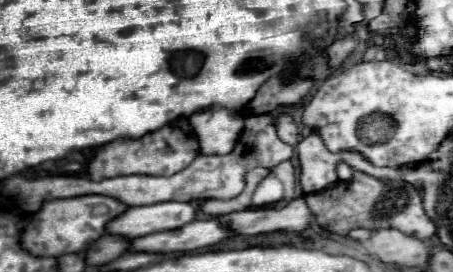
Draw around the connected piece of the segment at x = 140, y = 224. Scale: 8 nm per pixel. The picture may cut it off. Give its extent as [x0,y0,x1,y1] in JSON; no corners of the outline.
[107,202,195,238]

